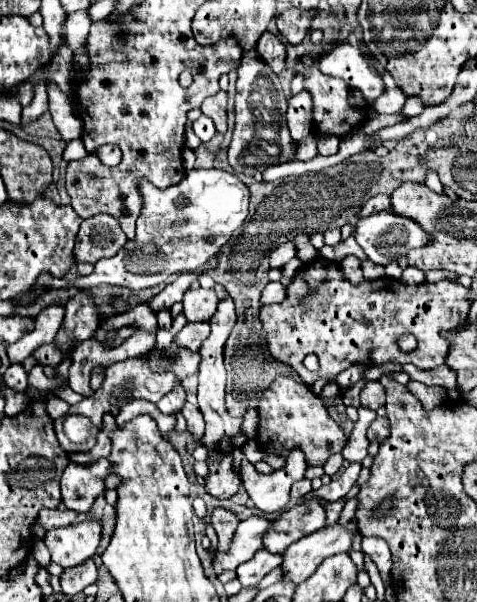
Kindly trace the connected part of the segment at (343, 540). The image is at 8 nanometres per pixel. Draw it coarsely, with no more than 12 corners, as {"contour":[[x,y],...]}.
{"contour":[[356,519],[334,523],[282,553],[282,579],[306,581],[328,555],[352,547]]}

